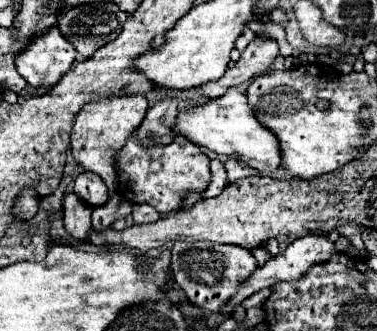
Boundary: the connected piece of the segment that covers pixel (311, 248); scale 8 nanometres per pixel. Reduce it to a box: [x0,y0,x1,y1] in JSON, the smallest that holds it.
[221,235,337,315]

